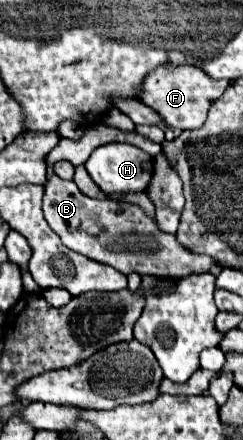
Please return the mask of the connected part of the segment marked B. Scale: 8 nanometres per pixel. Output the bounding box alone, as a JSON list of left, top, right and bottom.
[44,177,224,279]

